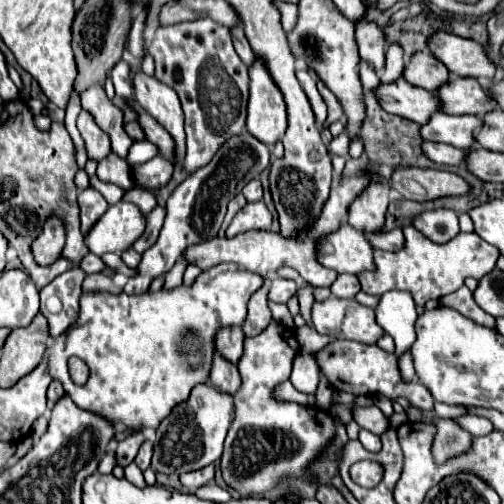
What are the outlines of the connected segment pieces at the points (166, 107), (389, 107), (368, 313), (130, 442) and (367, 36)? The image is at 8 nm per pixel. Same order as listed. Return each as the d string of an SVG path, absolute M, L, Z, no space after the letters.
M143 72L135 74L135 100L161 124L169 134L173 134L175 142L175 164L181 164L185 158L185 132L183 132L183 110L177 94L157 82L153 76Z
M397 78L389 84L379 84L373 92L385 112L417 124L425 124L429 116L437 112L437 96L423 88L411 86L403 78Z
M331 296L323 302L315 302L311 316L317 332L329 338L375 344L385 334L375 320L375 310L361 306L357 300L339 300Z
M133 434L133 436L127 436L125 440L119 440L119 442L117 442L117 450L115 450L117 464L123 466L123 468L125 468L127 464L131 464L131 462L135 460L137 450L139 450L139 446L141 446L143 440L145 440L143 434Z
M363 18L355 22L355 42L359 46L361 58L367 60L377 72L381 72L385 64L385 46L387 46L383 30L375 22Z

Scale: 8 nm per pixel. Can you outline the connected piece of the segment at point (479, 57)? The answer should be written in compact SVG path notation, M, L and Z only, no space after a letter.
M435 32L427 40L427 48L439 62L445 62L449 74L479 80L491 80L495 76L495 64L487 58L485 48L473 40L447 32Z

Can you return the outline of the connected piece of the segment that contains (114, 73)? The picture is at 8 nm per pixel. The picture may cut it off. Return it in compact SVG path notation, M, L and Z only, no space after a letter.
M119 60L117 66L111 68L111 82L115 86L115 94L121 98L131 98L131 76L129 76L129 64L125 60Z

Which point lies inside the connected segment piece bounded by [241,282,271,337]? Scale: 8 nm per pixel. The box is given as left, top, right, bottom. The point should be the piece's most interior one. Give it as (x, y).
(259, 315)

